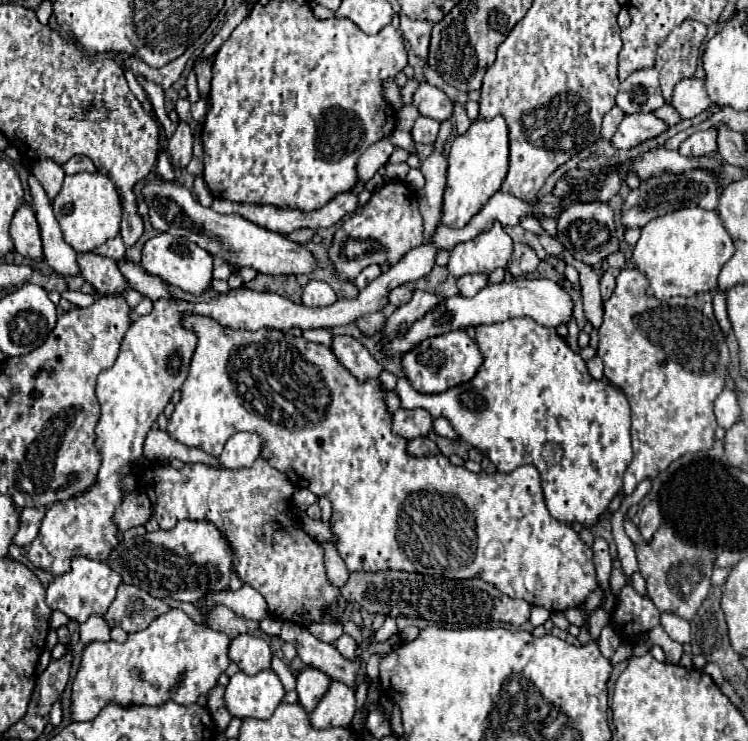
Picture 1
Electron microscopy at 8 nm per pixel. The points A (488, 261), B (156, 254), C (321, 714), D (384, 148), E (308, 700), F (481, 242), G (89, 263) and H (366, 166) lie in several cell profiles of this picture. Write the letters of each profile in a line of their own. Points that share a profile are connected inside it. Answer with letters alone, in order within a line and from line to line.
A F
B
C
D H
E
G

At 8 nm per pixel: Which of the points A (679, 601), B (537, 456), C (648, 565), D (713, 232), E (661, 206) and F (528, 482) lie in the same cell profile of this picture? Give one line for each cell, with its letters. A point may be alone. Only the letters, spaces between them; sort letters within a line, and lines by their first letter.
A C
B
D
E
F

